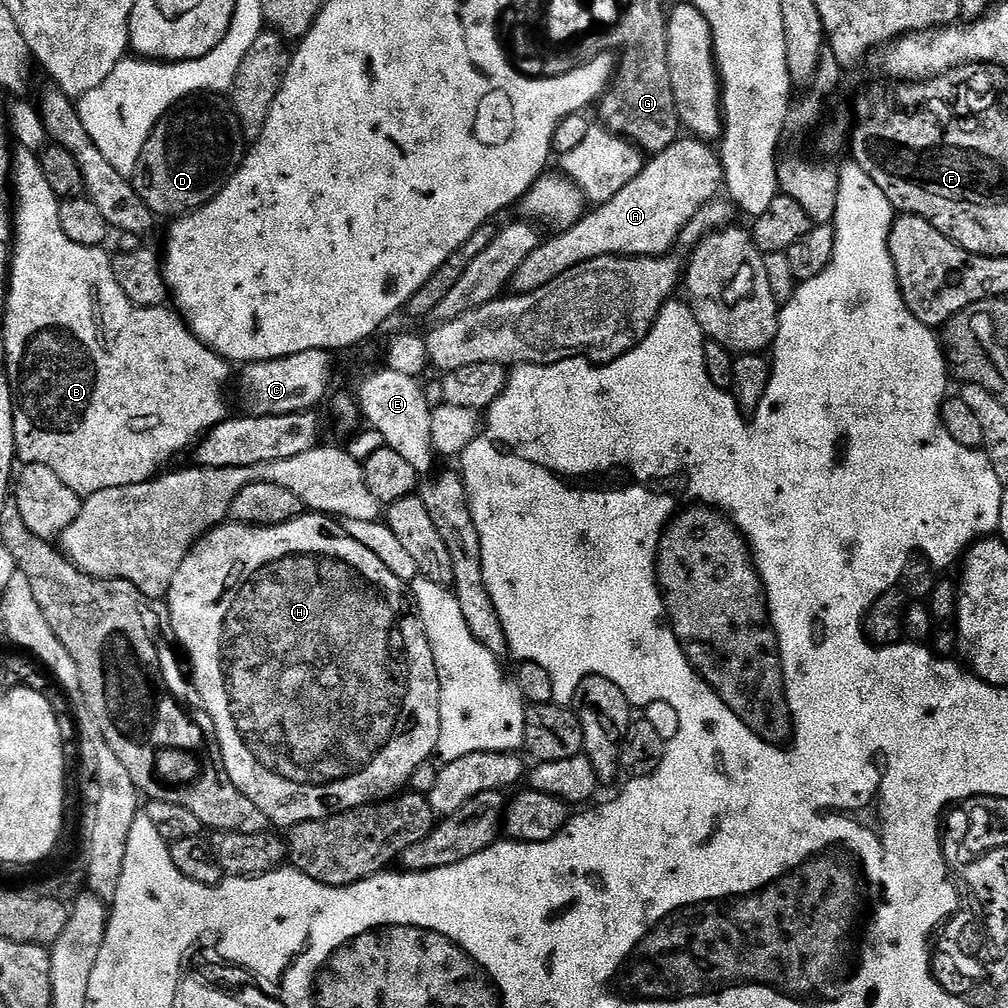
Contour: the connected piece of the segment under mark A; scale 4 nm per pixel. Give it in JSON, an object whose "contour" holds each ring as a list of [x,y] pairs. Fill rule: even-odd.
{"contour":[[[699,138],[677,139],[666,150],[655,153],[633,181],[623,186],[605,204],[585,211],[574,226],[557,231],[545,239],[518,266],[510,288],[513,293],[542,290],[546,282],[554,282],[558,274],[574,270],[582,262],[603,256],[646,256],[655,258],[673,251],[680,231],[690,223],[702,206],[721,195],[724,166],[720,157]]]}

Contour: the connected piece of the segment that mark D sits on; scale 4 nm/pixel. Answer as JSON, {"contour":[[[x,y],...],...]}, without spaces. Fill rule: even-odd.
{"contour":[[[197,94],[180,101],[154,126],[130,179],[153,216],[179,218],[214,199],[245,155],[246,137],[231,103],[220,94]]]}

